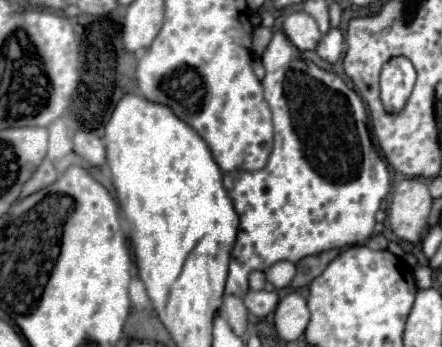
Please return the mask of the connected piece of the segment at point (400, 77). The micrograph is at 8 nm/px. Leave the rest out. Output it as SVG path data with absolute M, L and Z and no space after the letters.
M388 60L380 72L380 100L390 114L398 114L412 94L416 82L416 70L412 62Z

